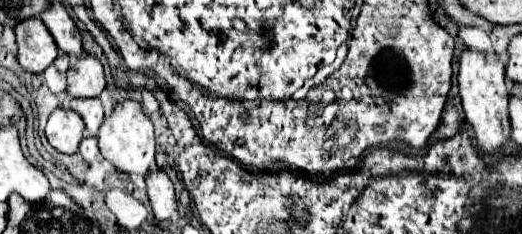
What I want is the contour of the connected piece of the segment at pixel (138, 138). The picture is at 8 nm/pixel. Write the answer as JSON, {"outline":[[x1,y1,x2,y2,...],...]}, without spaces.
{"outline":[[124,100,120,102,108,118,104,118,98,132,98,148,102,156,124,174,140,174,146,176,156,166,156,150,154,150,154,126,150,118,142,112,140,102]]}

